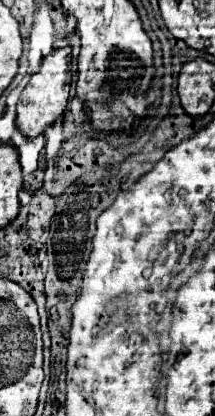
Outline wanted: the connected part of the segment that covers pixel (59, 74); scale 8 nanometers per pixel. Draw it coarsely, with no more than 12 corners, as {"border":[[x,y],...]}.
{"border":[[54,49],[18,101],[16,127],[44,135],[64,113],[72,49]]}

